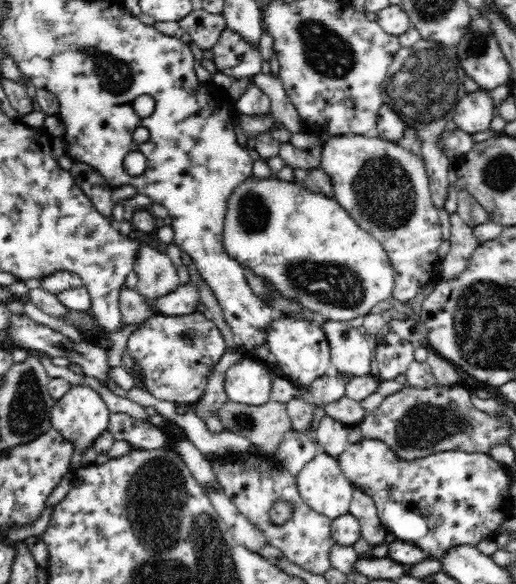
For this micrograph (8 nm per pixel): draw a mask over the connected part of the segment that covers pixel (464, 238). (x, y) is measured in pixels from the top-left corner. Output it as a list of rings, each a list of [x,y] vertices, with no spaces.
[[[451,213],[451,239],[447,256],[440,263],[438,276],[440,279],[457,277],[465,271],[473,253],[480,242],[474,235],[474,229],[467,226],[458,213]]]

